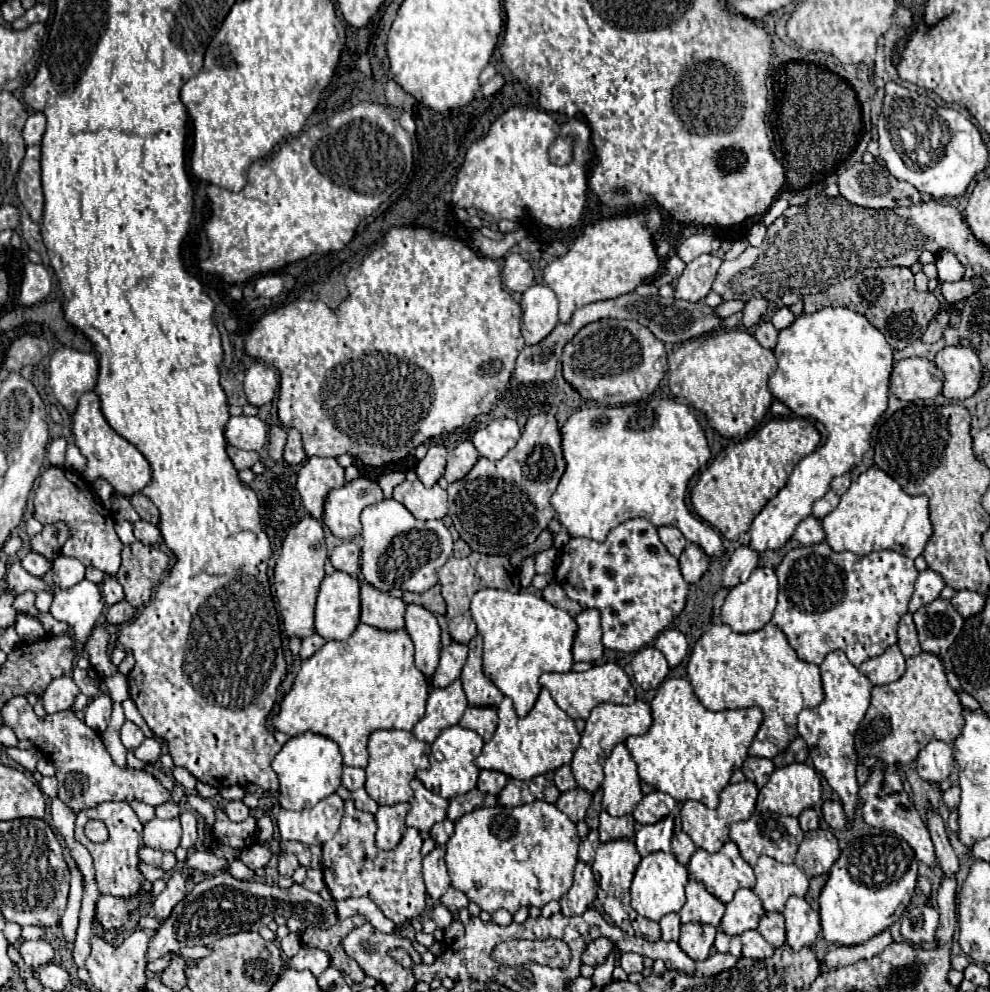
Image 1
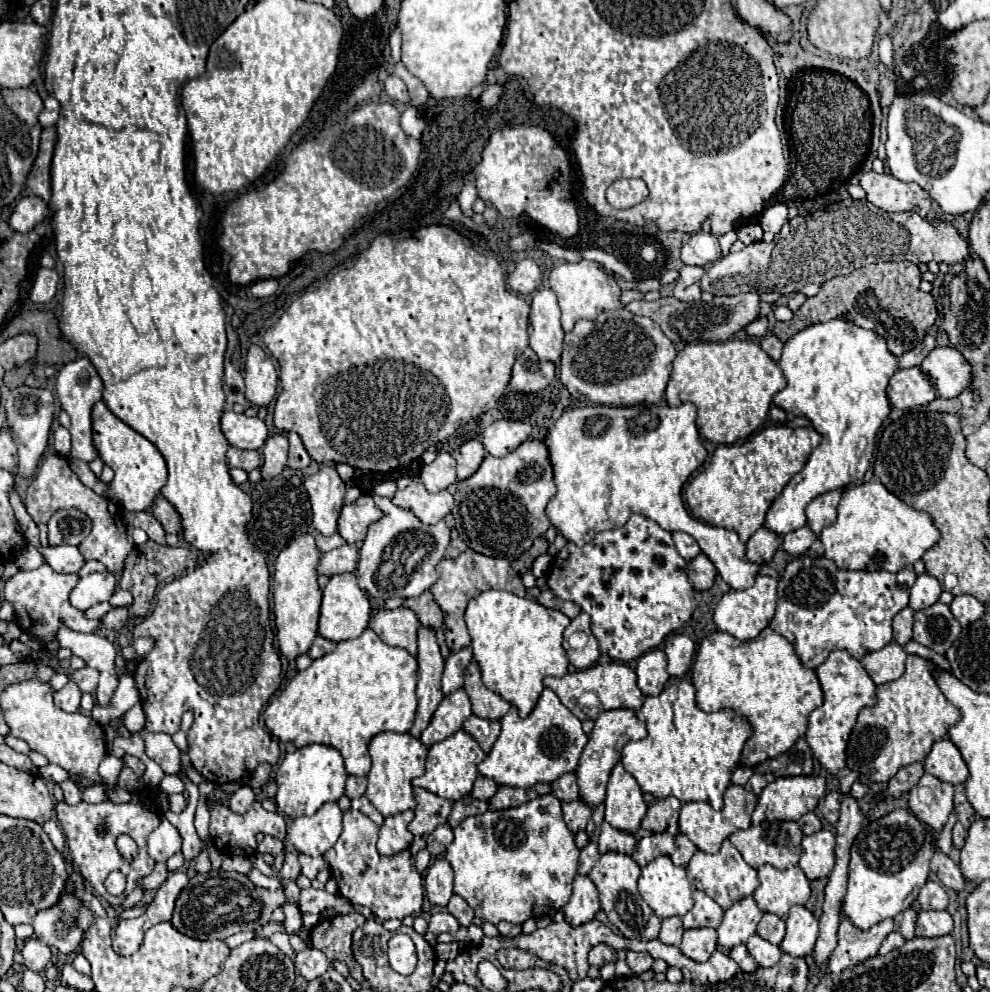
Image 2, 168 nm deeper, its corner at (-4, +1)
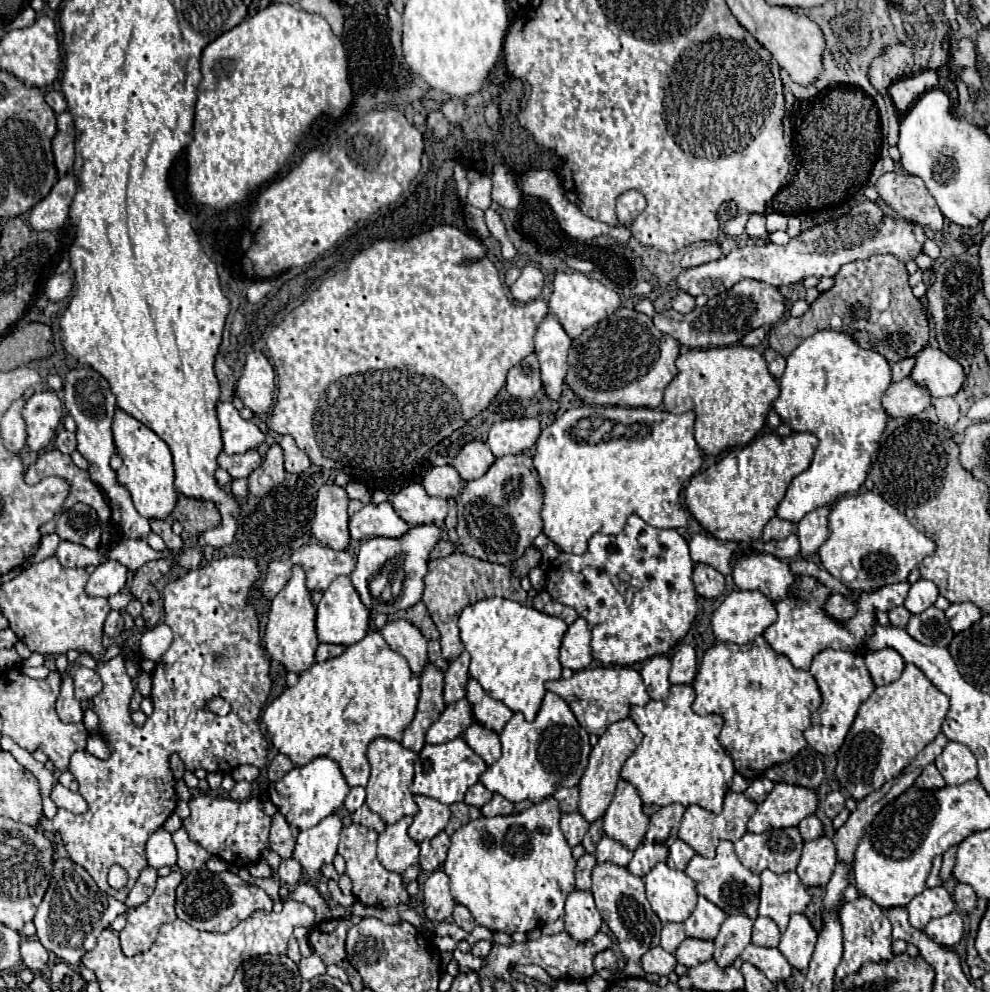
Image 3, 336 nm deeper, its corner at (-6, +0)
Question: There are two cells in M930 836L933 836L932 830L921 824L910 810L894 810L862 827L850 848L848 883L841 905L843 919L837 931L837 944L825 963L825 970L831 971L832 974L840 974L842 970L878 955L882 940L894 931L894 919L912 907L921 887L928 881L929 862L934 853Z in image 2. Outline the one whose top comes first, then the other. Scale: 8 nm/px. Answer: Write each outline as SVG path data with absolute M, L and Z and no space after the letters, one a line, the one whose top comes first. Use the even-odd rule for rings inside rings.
M894 810L863 826L850 848L842 917L854 928L866 931L912 907L930 874L929 862L934 853L930 836L933 836L932 830L921 824L910 810Z
M843 918L837 931L837 944L825 963L825 970L840 974L842 970L878 955L879 945L891 931L894 931L892 918L885 919L866 931L854 928L850 921Z

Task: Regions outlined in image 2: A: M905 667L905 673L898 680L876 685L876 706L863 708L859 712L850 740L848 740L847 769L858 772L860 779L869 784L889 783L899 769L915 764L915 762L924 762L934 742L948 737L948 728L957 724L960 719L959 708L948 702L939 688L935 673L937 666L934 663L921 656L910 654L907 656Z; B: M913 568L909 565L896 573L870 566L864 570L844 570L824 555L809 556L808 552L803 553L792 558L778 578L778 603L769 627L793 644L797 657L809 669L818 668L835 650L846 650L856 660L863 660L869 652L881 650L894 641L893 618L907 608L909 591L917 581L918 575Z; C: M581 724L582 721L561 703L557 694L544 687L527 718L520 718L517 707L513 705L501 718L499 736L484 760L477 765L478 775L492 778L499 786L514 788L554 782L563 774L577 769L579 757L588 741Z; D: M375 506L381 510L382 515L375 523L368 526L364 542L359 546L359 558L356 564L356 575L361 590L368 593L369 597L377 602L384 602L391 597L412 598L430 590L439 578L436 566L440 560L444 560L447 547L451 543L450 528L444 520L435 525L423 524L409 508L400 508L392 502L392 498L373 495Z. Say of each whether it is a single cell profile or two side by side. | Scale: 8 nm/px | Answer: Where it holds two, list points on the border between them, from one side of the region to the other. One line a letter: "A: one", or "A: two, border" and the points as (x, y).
A: one
B: one
C: one
D: one

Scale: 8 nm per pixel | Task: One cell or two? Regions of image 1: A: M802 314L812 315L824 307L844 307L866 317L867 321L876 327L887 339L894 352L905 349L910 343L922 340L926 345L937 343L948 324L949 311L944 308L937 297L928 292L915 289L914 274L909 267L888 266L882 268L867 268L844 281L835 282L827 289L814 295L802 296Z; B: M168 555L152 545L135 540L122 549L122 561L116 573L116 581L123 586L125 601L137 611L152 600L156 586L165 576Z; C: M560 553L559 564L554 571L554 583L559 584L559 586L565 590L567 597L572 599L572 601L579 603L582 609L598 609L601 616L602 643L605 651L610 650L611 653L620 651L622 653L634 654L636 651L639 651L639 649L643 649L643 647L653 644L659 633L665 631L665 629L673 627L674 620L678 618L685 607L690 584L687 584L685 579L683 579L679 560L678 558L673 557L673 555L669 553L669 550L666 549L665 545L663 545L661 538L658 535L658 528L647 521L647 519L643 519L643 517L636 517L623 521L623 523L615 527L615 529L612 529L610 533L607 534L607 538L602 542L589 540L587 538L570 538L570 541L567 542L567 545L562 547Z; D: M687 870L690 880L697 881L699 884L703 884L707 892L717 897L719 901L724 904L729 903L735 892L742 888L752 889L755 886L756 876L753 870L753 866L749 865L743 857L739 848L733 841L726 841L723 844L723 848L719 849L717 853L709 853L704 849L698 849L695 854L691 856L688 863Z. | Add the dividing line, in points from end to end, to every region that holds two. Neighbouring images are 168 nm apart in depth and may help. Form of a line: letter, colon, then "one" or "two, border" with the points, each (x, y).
A: two, border (944, 308), (928, 323), (922, 332), (921, 339)
B: one
C: one
D: one

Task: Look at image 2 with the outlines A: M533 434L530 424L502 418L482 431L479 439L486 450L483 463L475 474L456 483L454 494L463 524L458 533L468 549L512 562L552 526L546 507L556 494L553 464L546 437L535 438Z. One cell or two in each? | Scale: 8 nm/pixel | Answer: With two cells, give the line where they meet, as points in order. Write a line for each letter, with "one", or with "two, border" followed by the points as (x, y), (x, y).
A: two, border (532, 436), (525, 439), (515, 449), (505, 455), (495, 456), (488, 452), (486, 453)

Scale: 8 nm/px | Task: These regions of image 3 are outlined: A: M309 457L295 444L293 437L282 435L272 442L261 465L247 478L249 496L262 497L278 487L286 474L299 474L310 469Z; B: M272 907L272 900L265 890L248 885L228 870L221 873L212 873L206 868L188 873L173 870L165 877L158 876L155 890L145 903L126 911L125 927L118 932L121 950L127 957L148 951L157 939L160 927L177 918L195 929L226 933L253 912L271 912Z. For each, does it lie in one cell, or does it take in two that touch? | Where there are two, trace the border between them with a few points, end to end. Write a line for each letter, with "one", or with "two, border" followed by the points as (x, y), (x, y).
A: two, border (275, 442), (282, 451), (283, 467), (286, 473)
B: two, border (185, 873), (175, 889), (175, 914), (178, 917)

